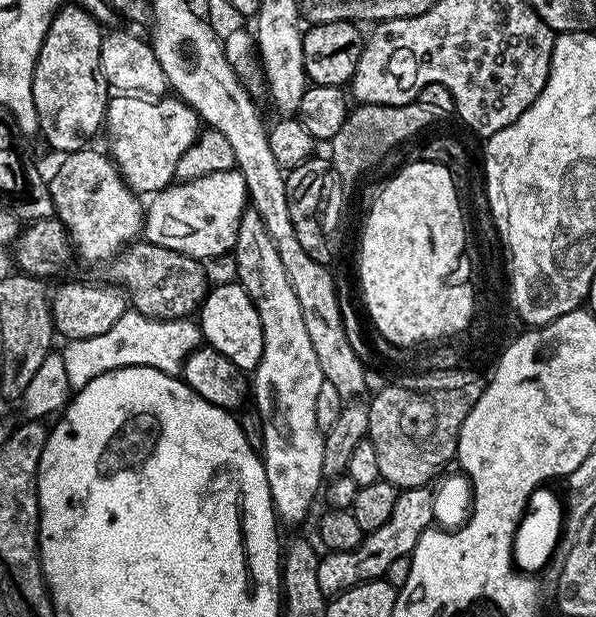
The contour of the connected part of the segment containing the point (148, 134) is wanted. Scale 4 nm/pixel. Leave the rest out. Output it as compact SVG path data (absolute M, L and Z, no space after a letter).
M119 92L108 101L105 134L106 130L111 141L109 157L119 169L124 184L135 194L154 196L176 181L177 160L181 160L199 138L201 119L193 107L174 96L152 100L147 96Z

